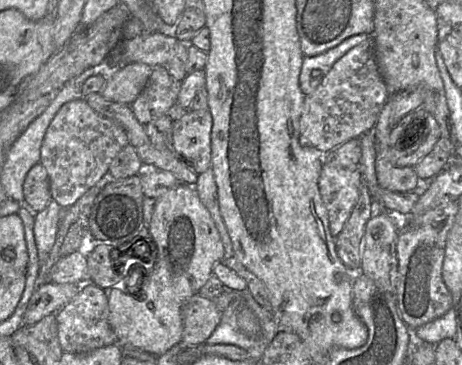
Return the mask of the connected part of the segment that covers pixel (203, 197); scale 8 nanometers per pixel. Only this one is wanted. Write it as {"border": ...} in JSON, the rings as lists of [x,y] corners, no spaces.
{"border":[[[212,168],[201,174],[198,174],[195,189],[199,195],[200,200],[209,211],[218,229],[218,232],[224,245],[225,257],[235,257],[232,240],[220,211],[218,189]]]}

